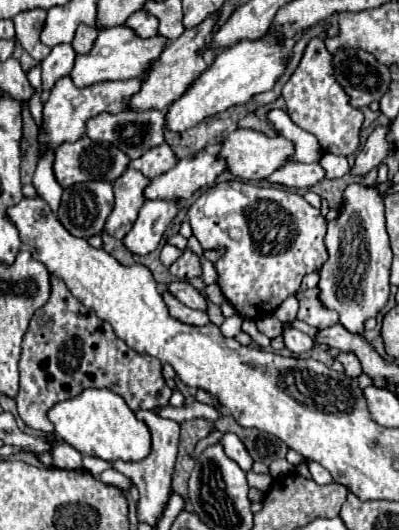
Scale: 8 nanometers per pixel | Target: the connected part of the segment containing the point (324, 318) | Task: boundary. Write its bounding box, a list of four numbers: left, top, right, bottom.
[295,289,339,329]

